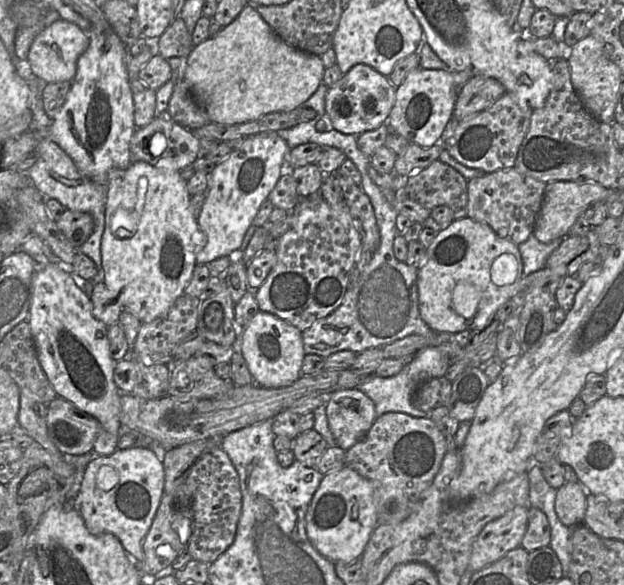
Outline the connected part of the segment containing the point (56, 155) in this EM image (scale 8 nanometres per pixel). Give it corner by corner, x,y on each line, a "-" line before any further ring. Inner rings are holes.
43,138
36,147
38,155
35,164
28,169
32,184
49,199
59,201
70,211
85,212
92,216
94,221
94,230
91,236
83,243
77,251
87,255
96,265
98,273
93,281
87,281
82,278
76,278
77,286
82,289
90,298
94,284
104,283
104,271
102,268
101,241
105,227
105,204
107,197
107,185
94,183
83,177
78,171
72,159
52,140

